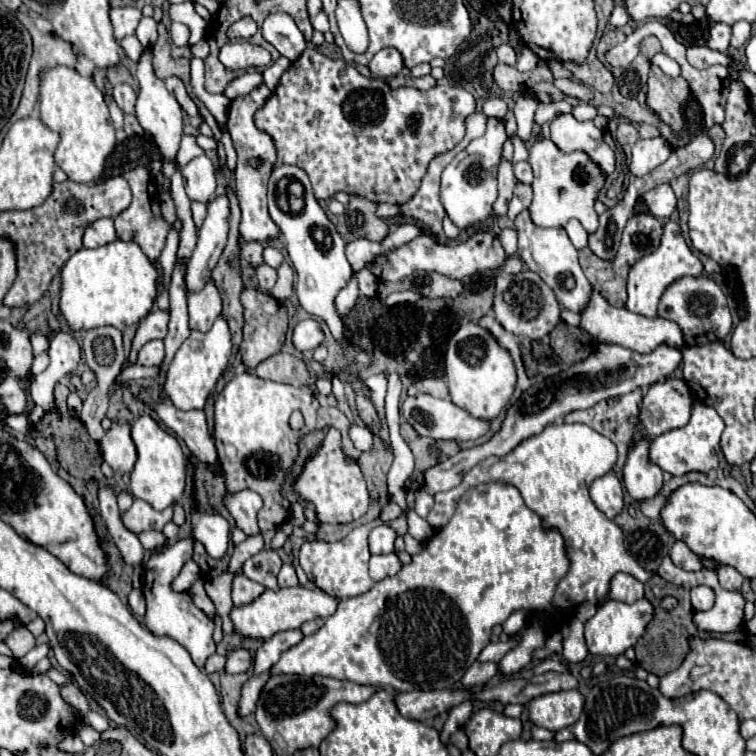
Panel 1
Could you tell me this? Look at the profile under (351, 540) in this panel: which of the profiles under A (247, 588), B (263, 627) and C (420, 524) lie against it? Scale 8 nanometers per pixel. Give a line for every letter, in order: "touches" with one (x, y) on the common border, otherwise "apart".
A: apart
B: touches (326, 592)
C: touches (407, 519)

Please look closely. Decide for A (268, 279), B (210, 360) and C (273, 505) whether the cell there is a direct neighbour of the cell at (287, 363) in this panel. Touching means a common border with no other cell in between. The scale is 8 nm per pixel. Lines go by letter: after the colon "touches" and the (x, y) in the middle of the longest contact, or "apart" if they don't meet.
A: apart
B: apart
C: touches (277, 382)

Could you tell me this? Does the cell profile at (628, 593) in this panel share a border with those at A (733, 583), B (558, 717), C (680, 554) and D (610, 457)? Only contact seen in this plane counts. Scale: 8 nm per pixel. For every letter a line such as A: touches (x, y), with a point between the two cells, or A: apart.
A: apart
B: apart
C: apart
D: touches (622, 572)

